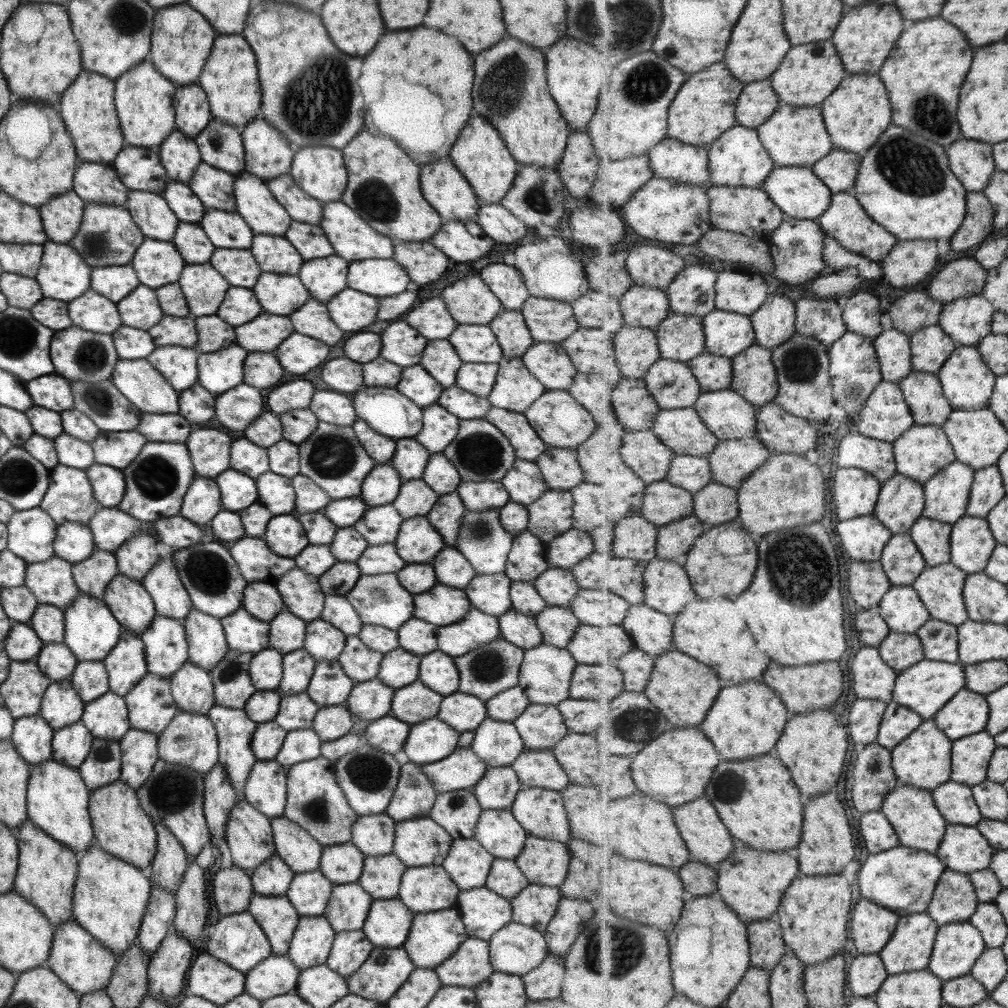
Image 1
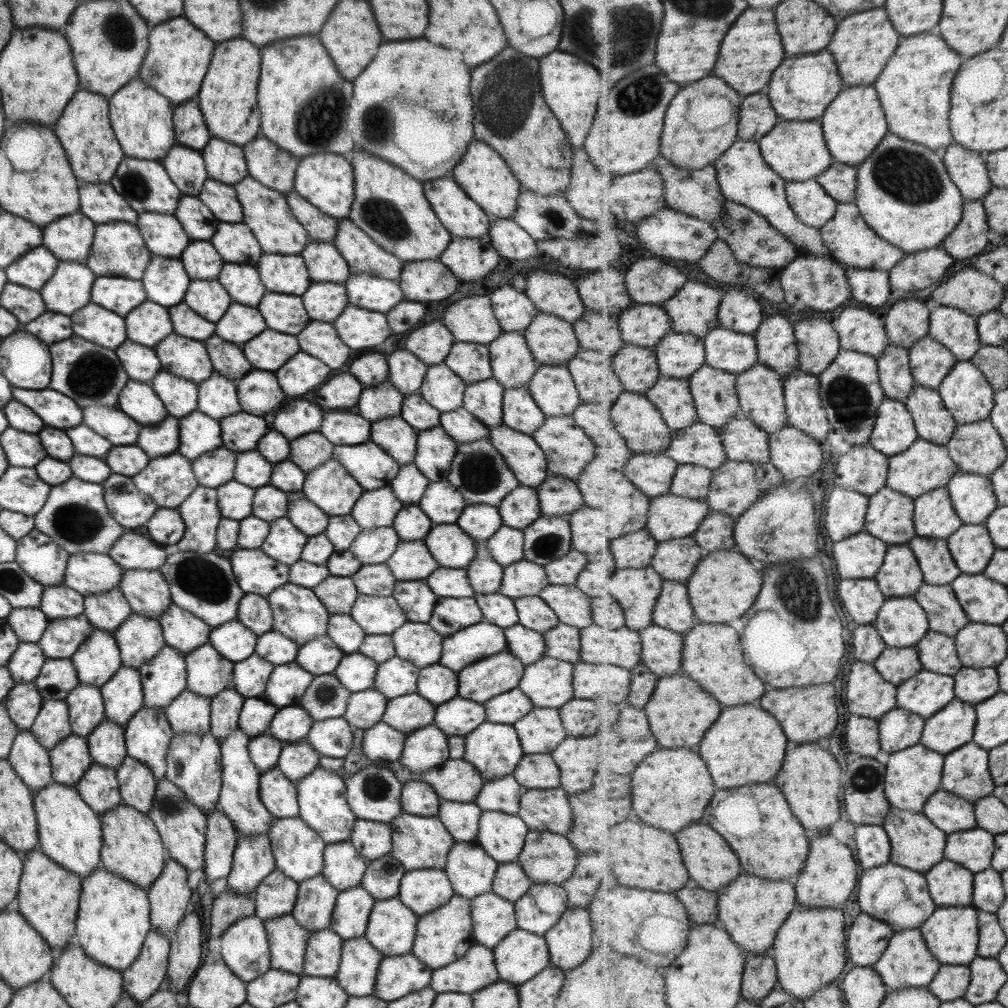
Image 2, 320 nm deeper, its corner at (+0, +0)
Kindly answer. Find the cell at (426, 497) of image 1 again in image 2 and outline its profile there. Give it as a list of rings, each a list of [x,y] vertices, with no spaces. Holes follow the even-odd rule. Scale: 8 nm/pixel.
[[[405,504],[396,512],[391,527],[400,542],[409,543],[425,539],[432,524],[417,505]]]

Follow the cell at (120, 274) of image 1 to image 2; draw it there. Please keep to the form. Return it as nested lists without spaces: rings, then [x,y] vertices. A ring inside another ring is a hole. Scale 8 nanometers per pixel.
[[[115,276],[95,277],[90,290],[90,302],[123,318],[146,301],[140,280]]]

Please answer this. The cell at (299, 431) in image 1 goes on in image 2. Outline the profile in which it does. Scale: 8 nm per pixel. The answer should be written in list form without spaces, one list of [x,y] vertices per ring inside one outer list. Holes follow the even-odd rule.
[[[308,432],[295,440],[289,440],[290,453],[288,458],[299,470],[307,473],[315,470],[315,467],[325,464],[328,458],[332,458],[333,447],[334,444],[331,444],[320,432]]]

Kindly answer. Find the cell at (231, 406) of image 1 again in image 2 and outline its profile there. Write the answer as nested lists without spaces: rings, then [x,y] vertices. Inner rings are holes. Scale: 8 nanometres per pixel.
[[[240,410],[219,421],[222,446],[231,452],[256,450],[258,440],[268,431],[261,416]]]

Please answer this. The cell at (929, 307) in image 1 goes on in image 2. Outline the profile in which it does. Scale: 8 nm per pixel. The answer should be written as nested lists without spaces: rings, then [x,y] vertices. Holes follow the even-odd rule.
[[[919,300],[897,301],[883,317],[890,343],[910,349],[930,331],[929,308]]]

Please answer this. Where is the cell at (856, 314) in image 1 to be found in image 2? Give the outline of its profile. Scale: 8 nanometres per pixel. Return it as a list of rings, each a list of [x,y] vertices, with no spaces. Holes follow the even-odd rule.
[[[847,307],[832,323],[845,350],[856,350],[878,359],[891,344],[883,317],[867,309]]]

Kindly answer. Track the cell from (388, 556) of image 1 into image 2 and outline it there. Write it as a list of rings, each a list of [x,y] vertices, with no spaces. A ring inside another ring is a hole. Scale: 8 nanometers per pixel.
[[[363,564],[350,577],[358,594],[367,596],[392,596],[395,578],[386,564]]]

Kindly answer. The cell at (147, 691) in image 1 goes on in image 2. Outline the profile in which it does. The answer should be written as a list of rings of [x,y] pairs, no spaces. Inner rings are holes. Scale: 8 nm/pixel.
[[[142,706],[125,725],[126,756],[144,764],[160,780],[166,771],[165,755],[173,735],[163,710]]]

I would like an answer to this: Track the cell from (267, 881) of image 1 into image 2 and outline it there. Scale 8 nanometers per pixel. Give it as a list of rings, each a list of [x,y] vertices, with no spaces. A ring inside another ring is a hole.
[[[277,869],[270,872],[251,894],[254,902],[254,915],[259,920],[271,920],[290,914],[296,901],[298,883]]]

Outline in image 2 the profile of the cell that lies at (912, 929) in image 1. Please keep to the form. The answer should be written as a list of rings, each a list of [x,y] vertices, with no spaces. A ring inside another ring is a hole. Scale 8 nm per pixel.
[[[909,929],[897,932],[890,940],[887,950],[873,968],[882,976],[883,982],[889,990],[898,990],[911,987],[929,987],[935,980],[942,967],[942,962],[930,951],[922,930]]]

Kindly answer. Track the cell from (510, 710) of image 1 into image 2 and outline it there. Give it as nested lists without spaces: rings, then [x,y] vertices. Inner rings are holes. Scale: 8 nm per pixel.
[[[513,688],[487,700],[483,704],[485,721],[495,724],[512,725],[531,709],[531,701],[519,690]]]

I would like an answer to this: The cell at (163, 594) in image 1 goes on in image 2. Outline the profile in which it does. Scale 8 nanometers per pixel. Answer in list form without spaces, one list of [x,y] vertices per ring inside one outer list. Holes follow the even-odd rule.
[[[173,603],[157,620],[165,644],[183,655],[208,642],[211,628]]]

